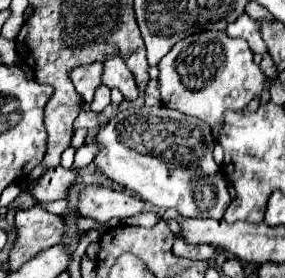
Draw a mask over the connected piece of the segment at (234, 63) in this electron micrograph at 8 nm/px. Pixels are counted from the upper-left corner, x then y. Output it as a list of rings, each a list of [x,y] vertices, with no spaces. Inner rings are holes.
[[[204,31],[178,41],[158,63],[160,97],[170,109],[194,115],[212,127],[218,141],[224,125],[224,111],[242,111],[252,99],[260,97],[268,77],[252,61],[252,51],[244,39],[232,39],[224,31]]]

